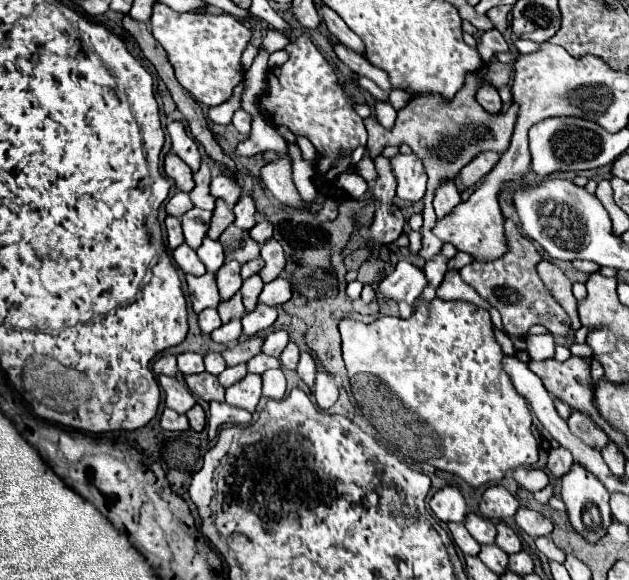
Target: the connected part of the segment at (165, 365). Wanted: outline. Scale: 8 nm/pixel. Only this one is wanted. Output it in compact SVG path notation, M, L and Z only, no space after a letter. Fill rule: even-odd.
M163 355L159 357L153 365L151 365L153 373L155 375L169 375L169 377L175 377L177 375L177 361L175 361L175 355Z

